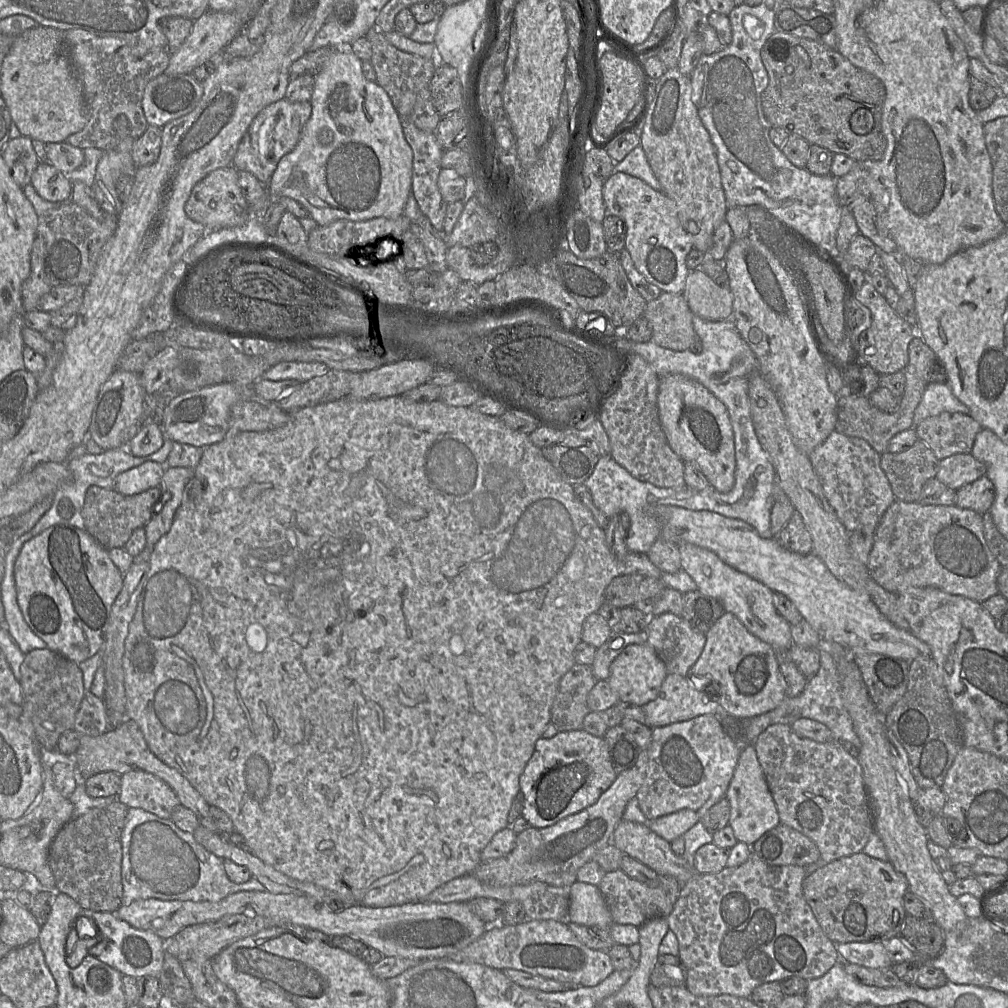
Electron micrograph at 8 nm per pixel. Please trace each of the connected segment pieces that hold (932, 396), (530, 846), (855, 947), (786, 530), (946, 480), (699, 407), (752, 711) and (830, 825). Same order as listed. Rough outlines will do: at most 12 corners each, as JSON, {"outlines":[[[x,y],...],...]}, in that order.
{"outlines":[[[929,383],[911,428],[942,412],[970,415],[949,385]],[[648,749],[598,801],[517,834],[471,874],[505,887],[570,887],[612,844],[648,766]],[[882,942],[837,943],[844,963],[893,965]],[[794,512],[777,536],[784,549],[807,555],[812,538]],[[972,453],[940,461],[936,478],[958,490],[986,475]],[[680,374],[660,378],[672,451],[718,492],[734,485],[724,404]],[[724,612],[689,670],[722,714],[748,720],[786,697],[778,653]],[[789,724],[753,746],[780,822],[829,863],[874,832],[841,741]]]}

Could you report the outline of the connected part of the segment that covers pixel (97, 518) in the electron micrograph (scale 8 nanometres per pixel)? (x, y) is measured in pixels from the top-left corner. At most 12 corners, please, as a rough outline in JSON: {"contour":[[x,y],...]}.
{"contour":[[92,486],[85,530],[107,550],[122,548],[152,519],[159,487],[135,495]]}

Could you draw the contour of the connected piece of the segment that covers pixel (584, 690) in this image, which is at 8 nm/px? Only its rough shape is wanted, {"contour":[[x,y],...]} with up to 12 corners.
{"contour":[[578,663],[563,676],[550,718],[559,732],[582,729],[596,682]]}

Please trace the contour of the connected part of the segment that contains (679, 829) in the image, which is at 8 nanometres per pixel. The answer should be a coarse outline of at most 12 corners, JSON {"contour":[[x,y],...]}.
{"contour":[[682,809],[647,827],[669,843],[698,821],[696,811]]}

